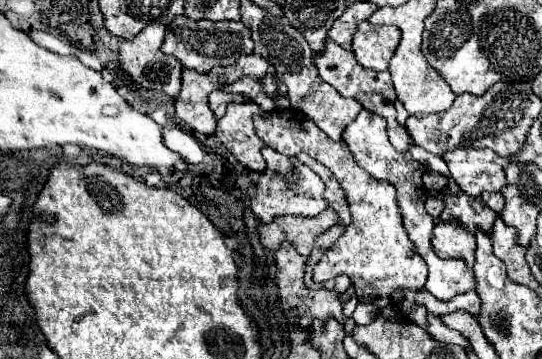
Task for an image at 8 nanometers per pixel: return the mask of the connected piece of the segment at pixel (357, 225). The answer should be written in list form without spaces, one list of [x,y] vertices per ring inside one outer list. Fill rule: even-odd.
[[[291,107],[275,109],[267,115],[255,115],[253,125],[255,133],[265,141],[265,145],[273,147],[275,151],[287,157],[307,153],[309,157],[323,163],[327,169],[331,169],[341,189],[345,191],[351,209],[351,223],[347,225],[345,233],[329,249],[325,249],[323,257],[315,265],[315,283],[347,275],[353,281],[357,299],[361,303],[373,303],[377,309],[391,305],[389,295],[397,289],[423,289],[423,283],[427,281],[427,265],[413,251],[411,239],[407,237],[407,231],[401,223],[401,213],[395,201],[395,187],[391,183],[373,179],[355,163],[345,141],[333,141],[309,117],[295,113]]]

